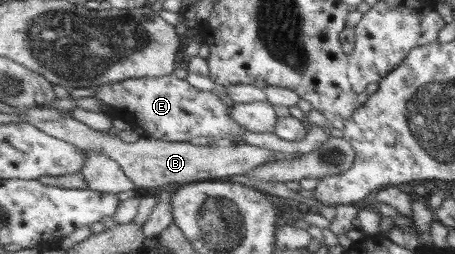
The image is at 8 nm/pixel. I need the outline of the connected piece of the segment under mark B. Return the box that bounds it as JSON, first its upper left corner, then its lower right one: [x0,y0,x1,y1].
[22,106,301,188]

